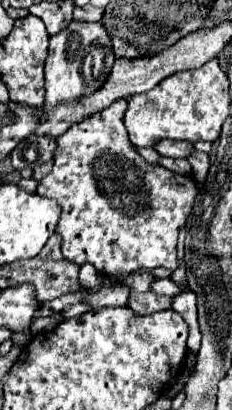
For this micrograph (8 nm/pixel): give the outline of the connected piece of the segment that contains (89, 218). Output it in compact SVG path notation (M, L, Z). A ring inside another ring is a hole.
M125 100L113 102L105 110L81 120L79 124L71 126L63 136L57 138L57 150L53 154L55 164L53 170L39 182L37 194L45 198L55 198L63 208L61 220L57 224L57 234L61 236L61 252L65 260L75 264L93 264L95 270L103 276L117 278L121 286L129 288L127 308L131 308L137 316L147 316L153 312L169 310L173 298L157 295L151 289L155 279L150 272L153 268L169 268L175 270L175 242L179 228L185 224L185 218L191 212L193 198L197 196L197 186L191 176L175 174L161 166L145 162L127 140L123 126L123 114L127 110Z

